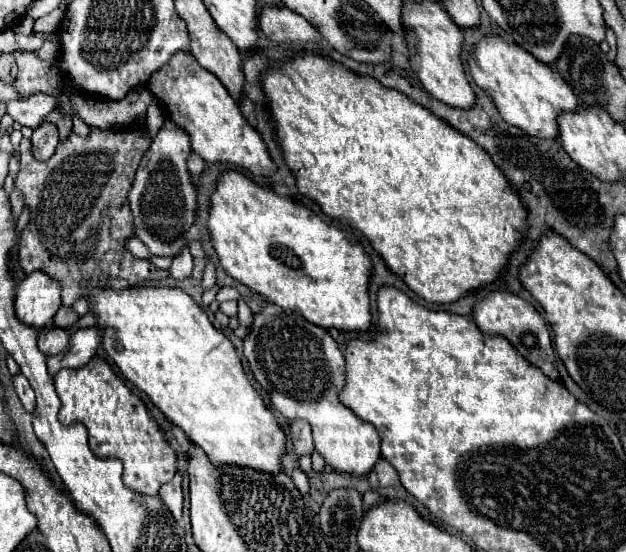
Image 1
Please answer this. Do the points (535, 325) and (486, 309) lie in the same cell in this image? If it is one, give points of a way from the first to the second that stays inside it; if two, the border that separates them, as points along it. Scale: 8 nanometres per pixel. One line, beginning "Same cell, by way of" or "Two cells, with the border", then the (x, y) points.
Same cell, by way of (510, 318), (504, 323), (492, 327), (484, 319)

